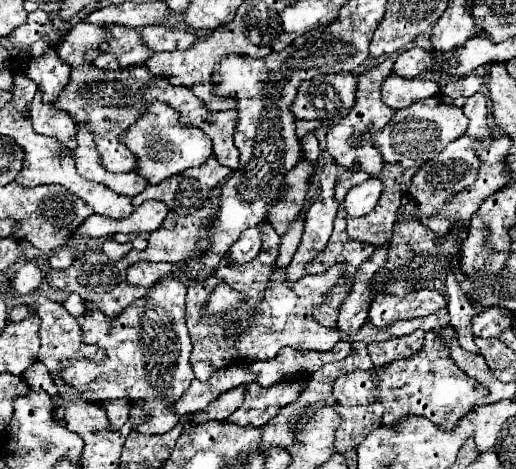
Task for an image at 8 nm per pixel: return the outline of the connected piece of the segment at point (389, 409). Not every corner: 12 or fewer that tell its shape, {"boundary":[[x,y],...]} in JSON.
{"boundary":[[434,331],[424,350],[336,378],[342,406],[380,402],[384,426],[454,430],[488,390]]}

